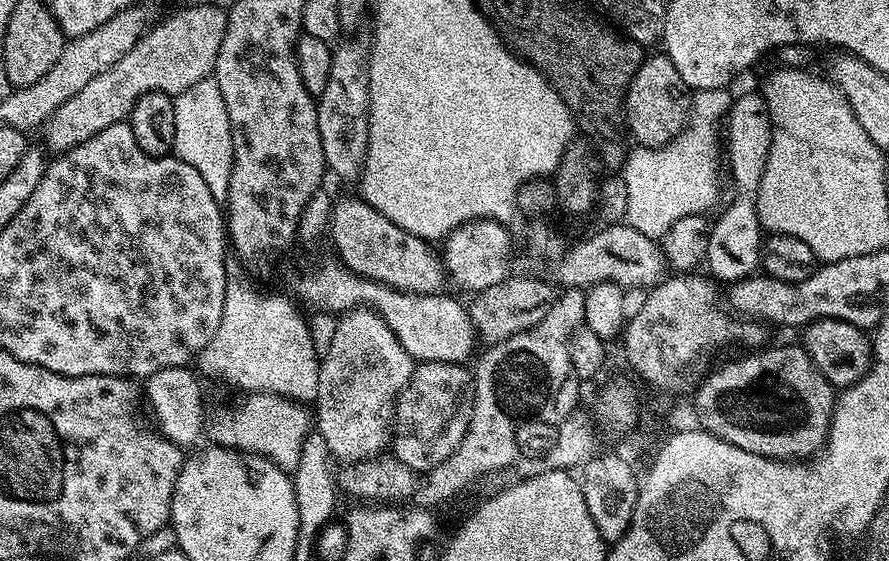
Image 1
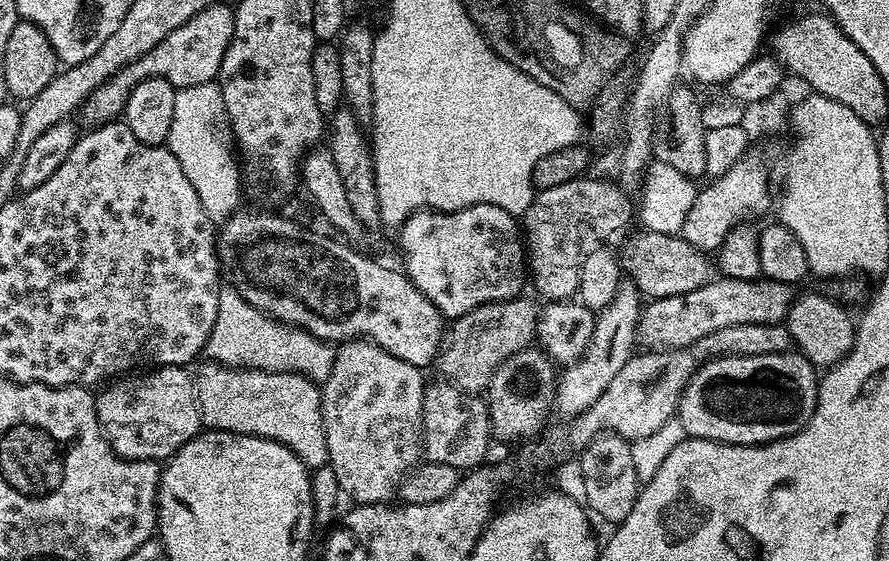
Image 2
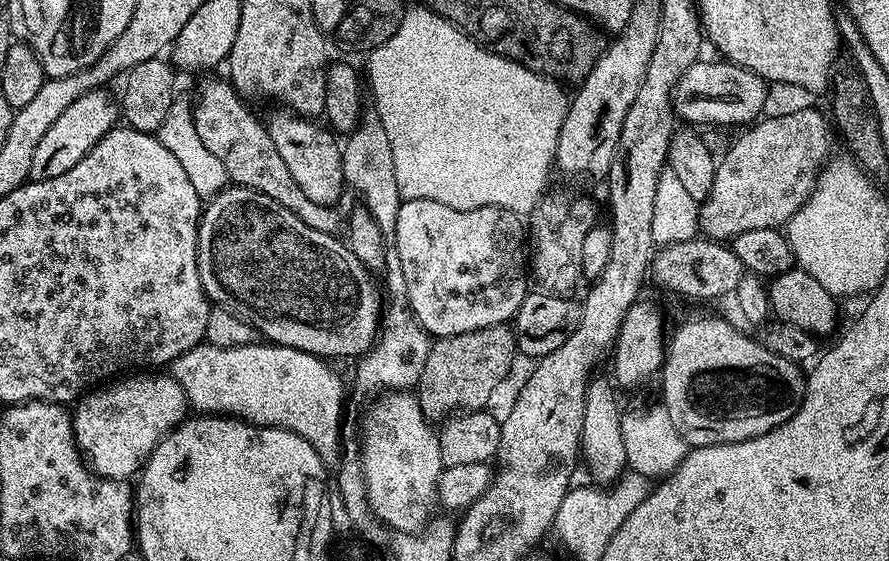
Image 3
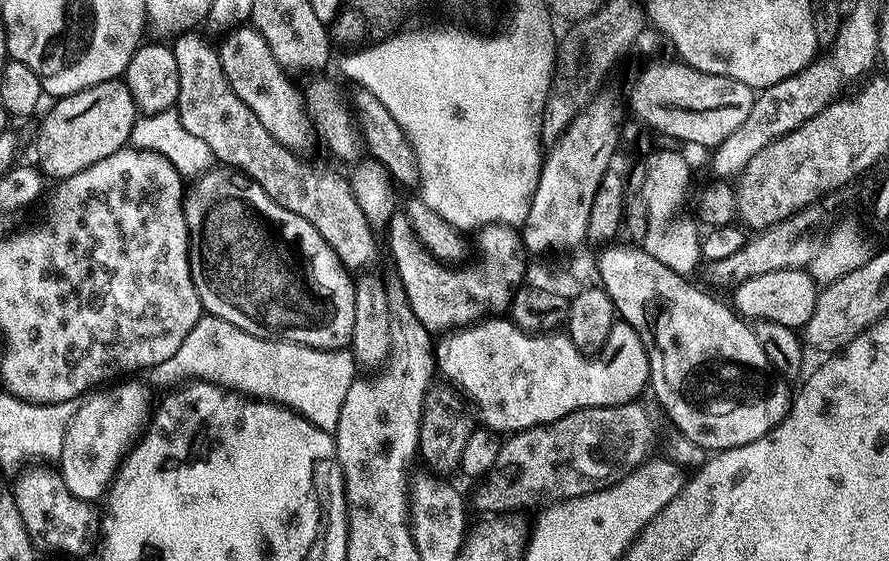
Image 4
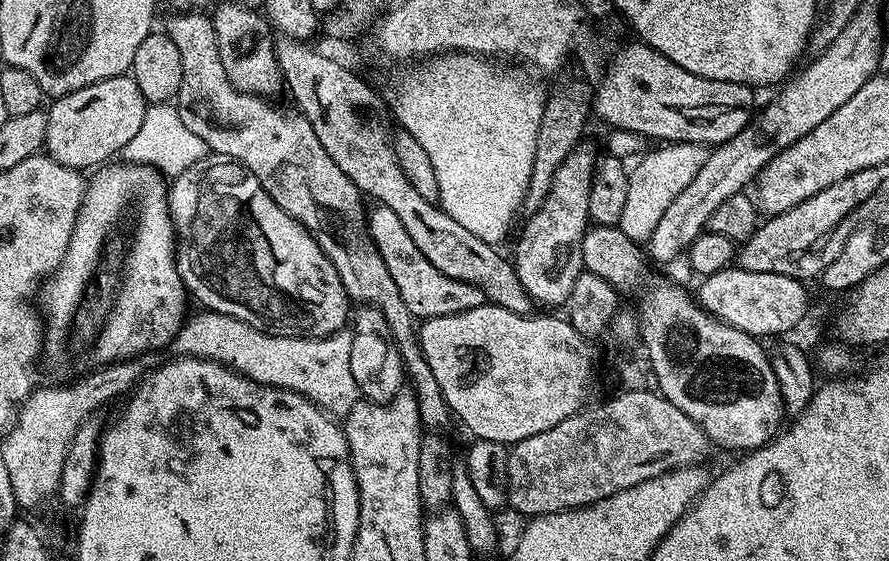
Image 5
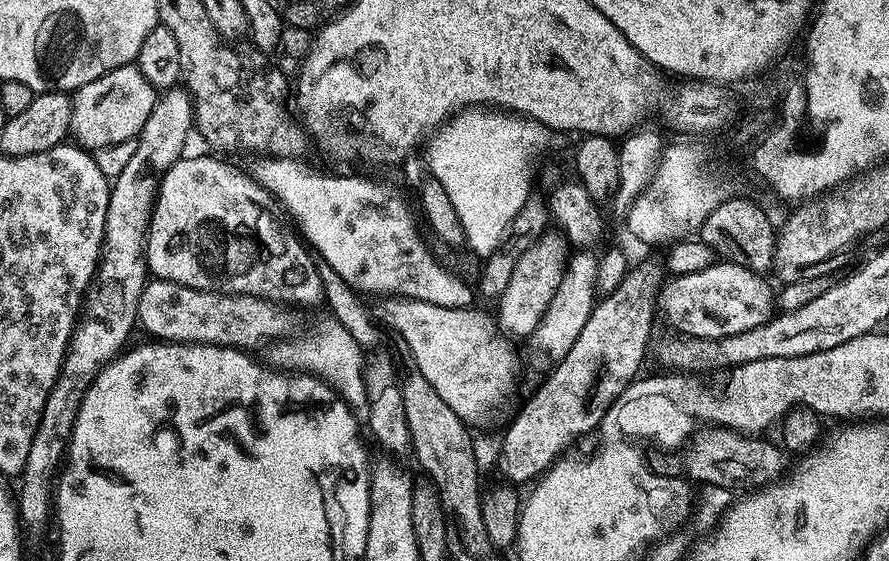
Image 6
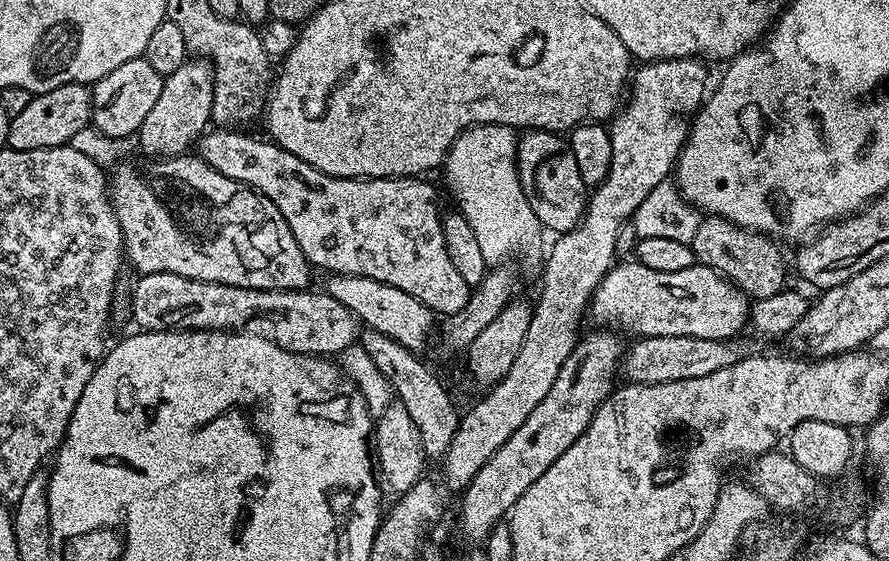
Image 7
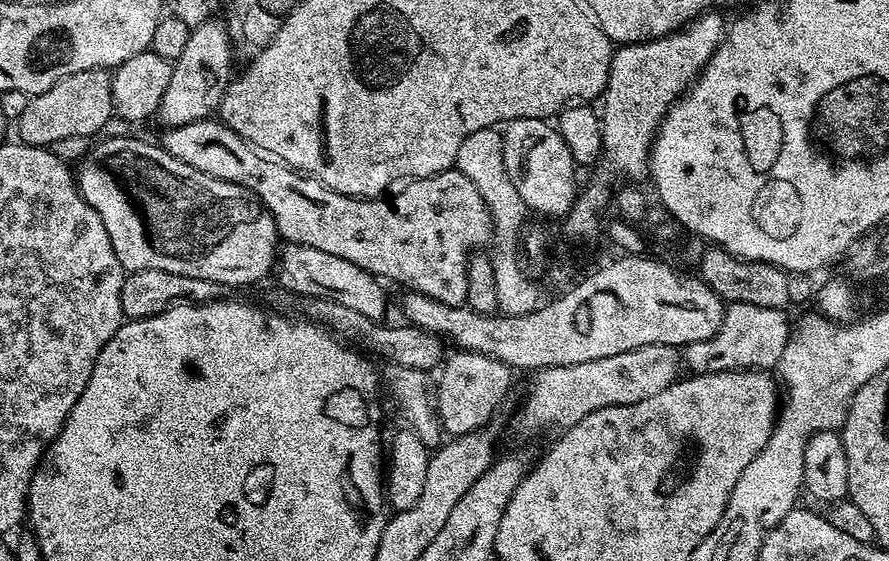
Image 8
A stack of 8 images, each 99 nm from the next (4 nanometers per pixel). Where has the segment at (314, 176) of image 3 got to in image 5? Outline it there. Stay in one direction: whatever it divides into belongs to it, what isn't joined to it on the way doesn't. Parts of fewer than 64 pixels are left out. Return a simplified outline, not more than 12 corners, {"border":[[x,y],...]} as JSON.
{"border":[[239,2],[210,15],[226,78],[275,97],[282,77],[259,11]]}

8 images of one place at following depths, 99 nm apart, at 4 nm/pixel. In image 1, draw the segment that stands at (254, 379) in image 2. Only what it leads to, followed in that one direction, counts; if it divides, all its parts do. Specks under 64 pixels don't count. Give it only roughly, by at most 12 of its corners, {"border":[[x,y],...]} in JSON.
{"border":[[268,392],[207,413],[213,445],[295,473],[310,412]]}

